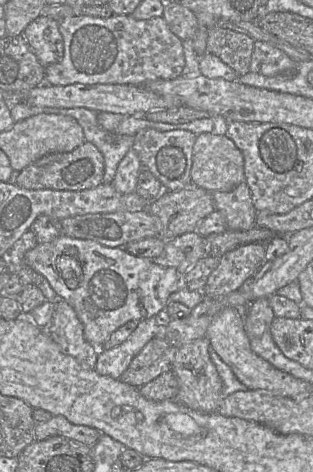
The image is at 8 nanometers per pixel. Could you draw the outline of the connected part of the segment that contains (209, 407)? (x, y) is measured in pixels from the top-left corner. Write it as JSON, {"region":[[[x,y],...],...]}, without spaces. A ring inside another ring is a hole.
{"region":[[[204,336],[197,340],[178,345],[172,364],[172,371],[179,383],[179,391],[175,398],[182,405],[203,413],[211,414],[218,411],[224,397],[222,380],[210,358],[211,346]]]}

